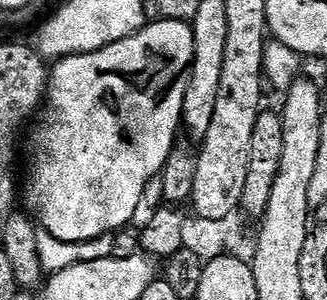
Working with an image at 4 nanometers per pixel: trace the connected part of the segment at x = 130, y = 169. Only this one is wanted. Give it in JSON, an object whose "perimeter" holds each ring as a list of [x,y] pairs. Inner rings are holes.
{"perimeter":[[[156,18],[153,24],[152,21],[145,23],[140,31],[122,38],[102,50],[94,50],[77,56],[63,56],[61,60],[57,60],[51,65],[46,99],[43,101],[42,111],[38,116],[40,128],[36,128],[32,132],[32,145],[28,148],[28,173],[22,176],[22,204],[24,200],[25,206],[29,208],[27,211],[38,221],[39,227],[48,231],[54,238],[60,239],[64,243],[85,243],[87,240],[98,239],[102,235],[117,233],[121,228],[129,227],[133,223],[132,219],[135,218],[136,211],[141,211],[146,182],[160,174],[164,163],[168,161],[168,155],[171,154],[177,143],[176,128],[168,116],[179,117],[182,110],[186,83],[184,77],[186,52],[185,49],[183,52],[182,49],[176,48],[175,30],[177,31],[173,21]],[[164,96],[169,96],[169,100],[165,104]]]}

